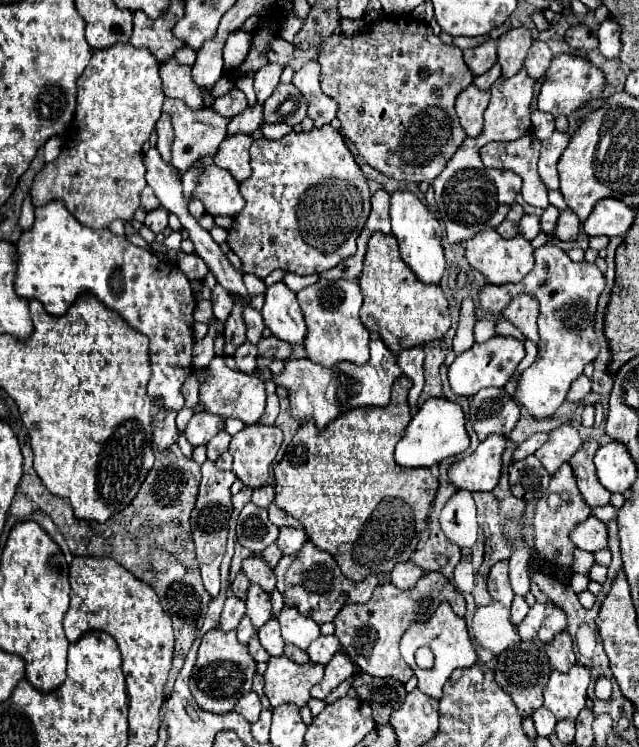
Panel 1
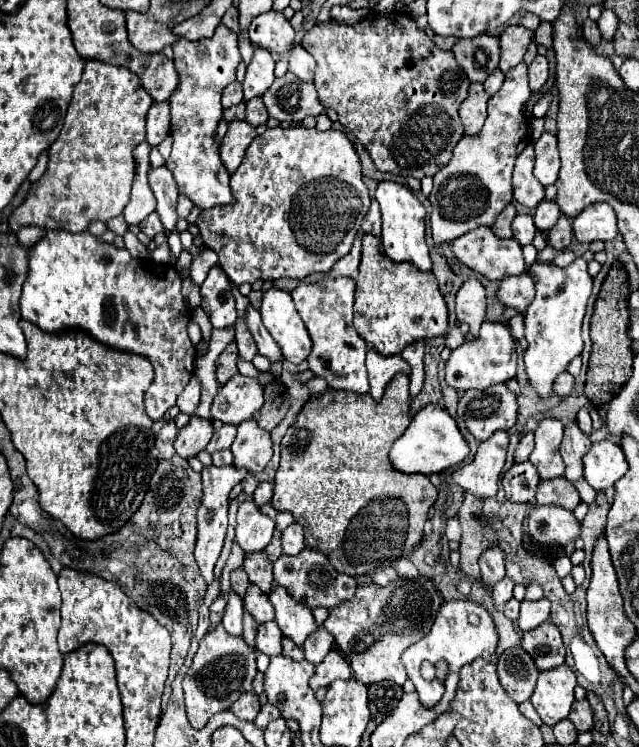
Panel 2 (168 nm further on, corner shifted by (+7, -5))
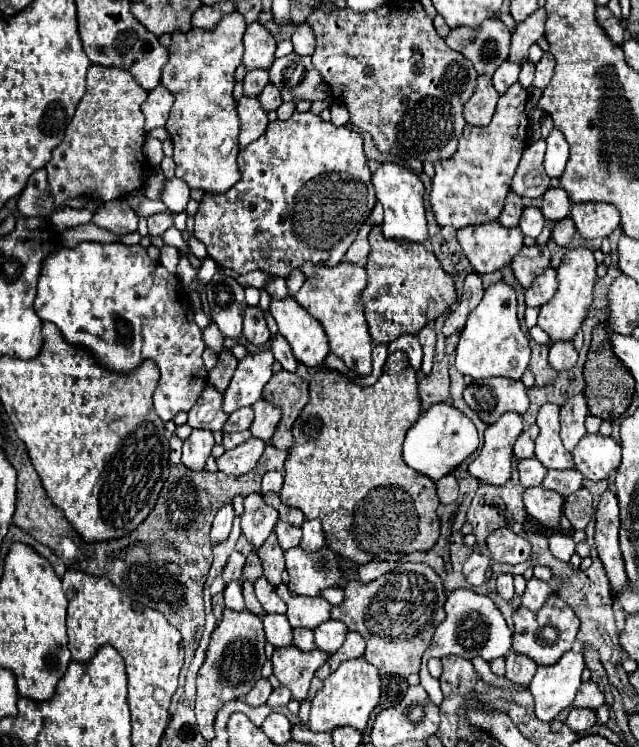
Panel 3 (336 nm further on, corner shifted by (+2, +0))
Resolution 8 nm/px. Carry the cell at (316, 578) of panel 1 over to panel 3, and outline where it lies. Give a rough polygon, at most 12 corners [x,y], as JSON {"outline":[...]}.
{"outline":[[284,552],[294,594],[320,596],[340,586],[336,554]]}

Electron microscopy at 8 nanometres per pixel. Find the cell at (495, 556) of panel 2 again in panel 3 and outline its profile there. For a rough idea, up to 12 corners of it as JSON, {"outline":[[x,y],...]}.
{"outline":[[510,528],[490,532],[492,560],[526,562],[530,544]]}

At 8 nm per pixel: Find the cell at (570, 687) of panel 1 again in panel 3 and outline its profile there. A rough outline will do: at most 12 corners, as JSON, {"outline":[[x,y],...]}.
{"outline":[[582,652],[538,666],[534,714],[550,722],[580,688]]}

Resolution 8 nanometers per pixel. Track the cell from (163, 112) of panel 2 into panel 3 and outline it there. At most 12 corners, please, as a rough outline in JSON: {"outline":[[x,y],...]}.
{"outline":[[158,86],[142,104],[146,130],[164,128],[174,96]]}

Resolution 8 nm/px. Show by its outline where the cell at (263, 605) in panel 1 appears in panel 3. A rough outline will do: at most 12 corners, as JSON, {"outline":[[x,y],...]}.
{"outline":[[264,576],[256,580],[264,612],[284,614],[286,604]]}

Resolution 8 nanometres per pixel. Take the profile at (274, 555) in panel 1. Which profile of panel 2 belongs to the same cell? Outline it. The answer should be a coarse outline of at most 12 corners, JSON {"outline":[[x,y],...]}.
{"outline":[[279,533],[265,547],[269,561],[281,557],[281,537]]}

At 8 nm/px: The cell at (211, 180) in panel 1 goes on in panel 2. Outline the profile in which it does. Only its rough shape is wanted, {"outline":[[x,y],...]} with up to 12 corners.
{"outline":[[221,23],[179,39],[167,167],[197,207],[233,203],[215,133],[241,61]]}

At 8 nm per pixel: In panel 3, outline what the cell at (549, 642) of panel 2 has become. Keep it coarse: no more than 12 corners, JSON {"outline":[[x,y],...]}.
{"outline":[[556,594],[514,612],[512,650],[540,666],[572,650],[580,624]]}

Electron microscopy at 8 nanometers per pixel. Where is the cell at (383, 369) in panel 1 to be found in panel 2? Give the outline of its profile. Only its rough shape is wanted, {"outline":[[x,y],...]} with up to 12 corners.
{"outline":[[367,351],[371,391],[379,401],[395,373],[409,373],[401,355]]}

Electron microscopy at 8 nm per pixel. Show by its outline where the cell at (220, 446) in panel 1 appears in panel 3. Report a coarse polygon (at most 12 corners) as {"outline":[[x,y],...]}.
{"outline":[[240,408],[226,420],[224,434],[244,432],[250,428],[252,410]]}

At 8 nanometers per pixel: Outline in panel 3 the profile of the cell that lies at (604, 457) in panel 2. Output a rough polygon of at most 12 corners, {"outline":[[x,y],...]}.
{"outline":[[586,434],[574,448],[576,470],[598,482],[618,470],[622,448]]}

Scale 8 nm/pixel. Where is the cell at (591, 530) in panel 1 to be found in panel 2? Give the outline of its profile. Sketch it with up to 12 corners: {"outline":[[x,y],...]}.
{"outline":[[535,505],[529,533],[545,545],[567,545],[581,533],[573,513]]}

